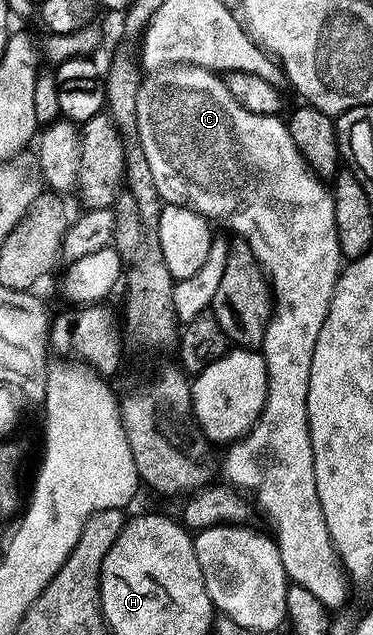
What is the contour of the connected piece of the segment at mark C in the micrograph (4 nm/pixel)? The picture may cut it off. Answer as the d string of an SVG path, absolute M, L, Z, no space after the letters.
M187 64L152 70L142 78L138 87L136 107L137 143L150 166L162 202L184 205L209 221L225 223L234 236L247 241L269 280L273 292L273 314L267 322L261 348L267 360L267 400L255 426L242 439L226 448L223 475L227 479L224 480L250 496L254 506L267 514L288 580L309 589L309 593L313 593L313 597L317 597L317 601L324 603L328 609L336 609L347 599L349 576L331 543L325 513L321 513L307 420L313 349L317 345L321 325L325 325L335 282L339 280L345 263L339 251L328 184L313 173L293 141L288 124L280 116L247 111L231 95L224 78L212 70Z

